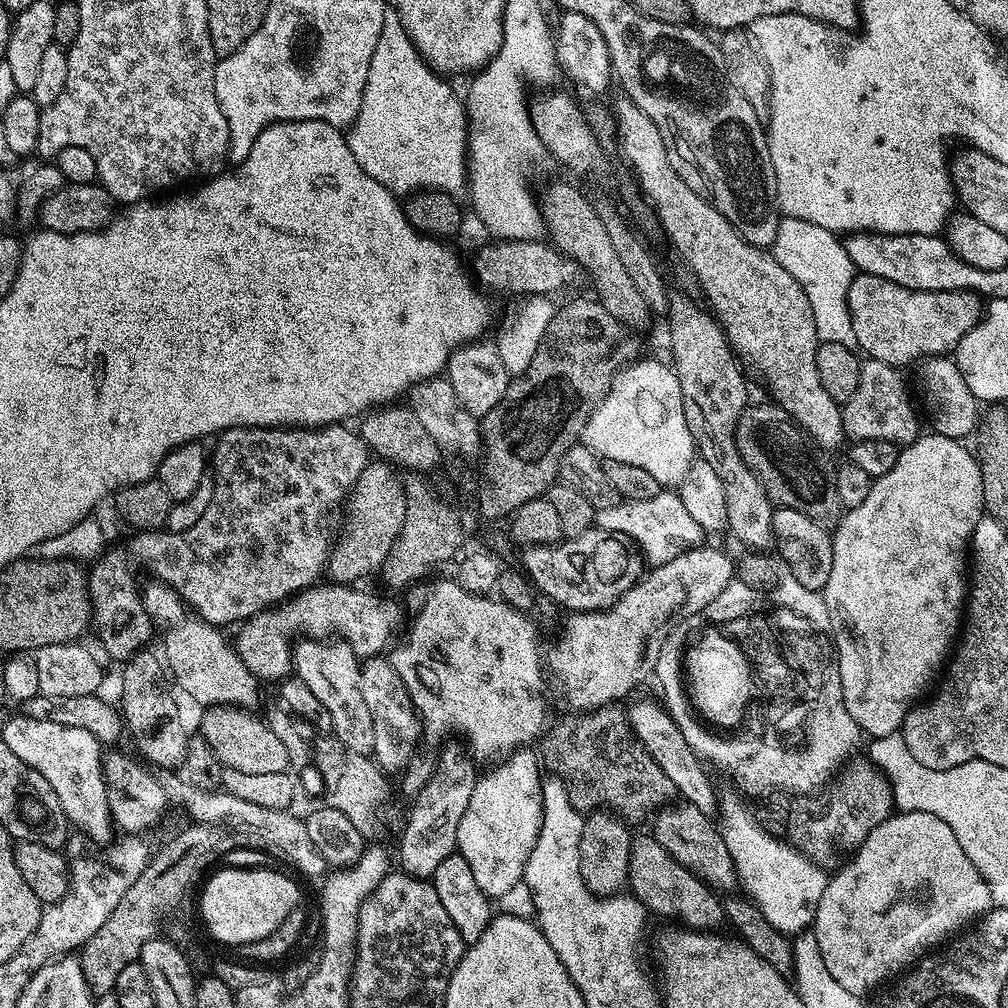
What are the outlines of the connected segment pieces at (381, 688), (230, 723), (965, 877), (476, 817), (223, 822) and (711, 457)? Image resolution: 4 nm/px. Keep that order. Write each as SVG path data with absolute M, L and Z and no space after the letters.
M365 659L360 673L362 698L366 698L366 706L370 706L370 719L374 721L374 750L371 755L385 773L403 773L413 763L412 755L422 738L420 718L416 715L410 694L387 659Z
M205 707L200 720L199 735L204 737L204 741L210 746L212 753L218 758L218 762L225 768L240 770L242 774L278 774L289 771L288 755L290 749L282 746L282 741L270 730L270 726L263 719L260 720L255 715L255 711L238 707Z
M897 811L886 817L878 826L874 826L874 830L870 830L866 842L862 842L862 846L851 859L831 873L826 890L818 902L814 931L818 938L818 950L822 950L822 962L826 962L826 970L830 970L830 975L845 990L850 990L850 994L864 998L867 997L866 994L871 988L879 989L881 987L879 984L883 980L891 981L893 978L899 977L905 969L915 965L925 953L943 945L949 937L959 933L965 926L971 925L992 907L990 886L982 878L982 874L978 874L974 862L970 862L970 858L966 858L966 850L962 850L962 846L958 846L958 838L954 838L954 830L950 830L950 826L946 826L946 822L942 822L942 818L934 818L934 814Z
M532 750L513 751L507 758L501 759L496 766L493 772L488 772L485 776L483 773L477 779L474 794L470 794L470 806L466 806L466 814L462 814L462 822L458 822L456 843L456 852L462 858L466 858L466 866L470 866L470 874L474 874L474 882L478 882L478 890L482 890L489 898L500 897L505 890L514 886L514 882L525 879L530 850L534 850L538 842L544 817L542 775L540 776L542 764L540 760L536 761Z
M157 769L154 774L158 786L161 787L165 803L178 808L186 807L196 824L234 828L235 840L250 848L262 850L264 853L292 866L306 876L323 877L328 870L325 859L318 846L311 841L303 819L292 815L291 811L266 808L253 802L247 802L226 791L210 792L195 789L175 769Z
M672 294L668 297L666 319L669 320L668 344L672 347L670 364L682 390L686 426L690 426L692 431L699 459L710 462L710 466L714 466L714 474L722 478L728 511L727 531L733 532L745 544L745 549L768 550L774 544L774 505L766 490L762 490L762 482L754 478L750 466L742 460L736 445L736 423L750 403L748 384L744 381L745 369L715 315L705 312L696 308L688 296Z

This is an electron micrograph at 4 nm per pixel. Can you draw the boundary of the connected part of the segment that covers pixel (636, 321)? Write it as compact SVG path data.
M554 184L545 192L544 200L542 196L540 205L547 233L550 236L552 234L551 243L560 251L577 260L585 273L592 272L592 282L596 286L597 292L595 295L600 304L606 306L606 310L610 310L610 314L614 314L614 318L618 318L627 328L641 330L640 328L646 327L648 319L650 319L648 300L642 294L642 290L638 290L638 286L634 286L630 274L626 274L626 266L622 266L622 262L618 259L618 253L614 251L614 246L610 242L610 234L606 231L606 222L598 214L596 204L593 201L588 201L572 184Z

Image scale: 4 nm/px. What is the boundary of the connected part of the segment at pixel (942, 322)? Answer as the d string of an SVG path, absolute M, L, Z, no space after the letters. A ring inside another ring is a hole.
M862 272L853 275L850 282L848 310L850 322L854 326L855 347L865 357L878 362L905 366L904 364L910 363L911 360L920 362L925 357L948 356L955 353L958 342L962 342L965 334L980 321L982 300L974 292L910 290L906 286L898 286L898 282L890 282L886 278L878 278L874 274Z

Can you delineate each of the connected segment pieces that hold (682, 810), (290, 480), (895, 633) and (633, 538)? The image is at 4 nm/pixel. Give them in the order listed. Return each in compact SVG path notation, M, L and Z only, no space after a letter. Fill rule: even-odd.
M672 802L655 813L650 835L667 850L676 861L686 865L709 887L722 892L733 891L738 884L736 867L724 836L720 833L717 821L702 814L698 806L687 802Z
M343 423L325 424L323 428L301 428L289 426L286 428L228 428L215 437L216 449L210 452L210 468L214 473L215 484L213 496L210 498L210 506L207 507L202 518L195 522L194 526L182 533L167 531L168 540L160 544L164 552L148 552L148 562L144 565L149 573L157 581L163 581L173 588L184 600L184 603L194 611L197 616L206 623L217 626L224 624L239 625L248 621L252 616L259 615L264 609L270 609L289 599L293 594L303 592L312 587L325 575L328 567L330 543L328 544L328 532L324 529L324 519L339 506L349 499L349 493L358 482L359 475L368 468L370 463L370 449L365 444L359 431L352 432Z
M921 434L912 443L901 447L898 462L894 462L894 470L890 470L890 474L885 476L875 477L866 500L856 509L845 511L840 525L834 529L832 537L834 562L830 566L830 578L822 590L822 597L825 608L828 610L828 619L832 623L830 632L836 641L837 654L834 657L834 663L836 663L837 670L840 671L836 672L842 688L842 698L845 700L846 710L850 710L850 718L854 718L861 733L868 738L897 735L904 727L906 714L916 707L921 697L933 687L934 681L937 679L936 671L940 667L940 671L945 667L946 661L953 651L954 641L962 628L962 609L966 604L966 573L970 568L968 559L972 531L974 526L978 526L981 516L986 512L979 459L973 453L971 456L963 448L964 444L959 439L937 434L929 435Z
M661 490L654 498L642 501L621 499L614 506L599 509L594 524L604 532L614 532L618 537L631 542L652 566L670 562L670 558L678 558L678 554L697 547L703 541L700 539L706 536L698 522L690 518L686 506L682 506L680 495L672 490Z

